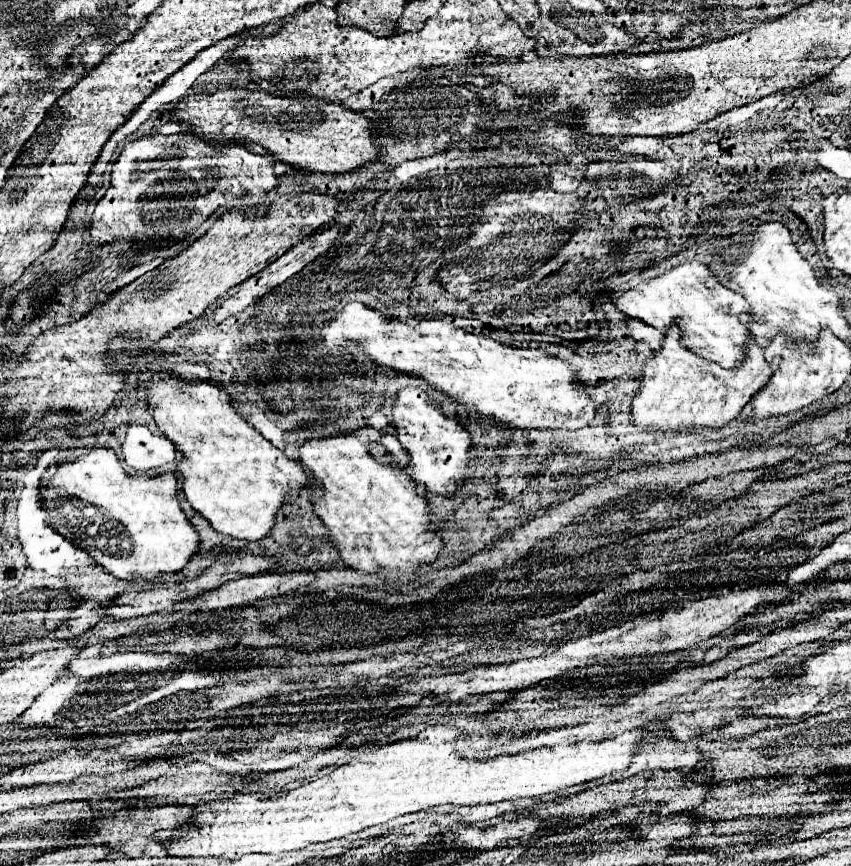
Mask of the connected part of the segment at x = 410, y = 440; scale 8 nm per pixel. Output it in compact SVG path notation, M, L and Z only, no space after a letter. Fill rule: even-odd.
M407 385L397 391L393 405L393 421L397 429L397 439L409 455L409 463L405 471L413 477L413 481L423 483L429 491L439 495L453 495L457 481L473 477L467 471L469 447L471 439L463 425L457 419L449 419L441 413L439 405L431 405L429 395L413 385Z

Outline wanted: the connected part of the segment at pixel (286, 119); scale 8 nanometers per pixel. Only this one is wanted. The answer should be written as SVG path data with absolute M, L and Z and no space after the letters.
M229 89L211 95L199 93L185 97L171 119L187 123L193 133L223 145L225 141L253 141L265 147L277 161L291 167L317 173L345 173L371 161L377 155L377 143L369 131L369 119L341 103L313 97L275 97L265 91Z

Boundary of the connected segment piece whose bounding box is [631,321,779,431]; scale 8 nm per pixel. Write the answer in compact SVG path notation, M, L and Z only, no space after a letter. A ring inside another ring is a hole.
M673 321L673 325L669 325L665 333L661 349L653 351L653 355L645 363L641 387L631 403L633 421L635 425L639 425L639 429L647 425L655 425L663 431L723 427L739 415L739 411L763 385L767 385L773 369L777 369L779 365L779 359L767 363L763 347L759 347L753 339L749 339L745 361L741 361L737 369L721 369L721 365L713 365L711 361L697 357L691 349L679 347L679 339L681 331L679 325Z

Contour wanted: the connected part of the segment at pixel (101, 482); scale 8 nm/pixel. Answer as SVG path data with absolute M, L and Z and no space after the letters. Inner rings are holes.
M101 447L101 449L89 449L87 455L81 455L75 461L69 461L69 465L57 465L57 469L51 469L53 477L49 481L47 487L39 487L43 501L49 501L49 505L43 509L51 511L51 501L59 501L59 499L81 499L85 503L91 503L95 507L103 507L103 517L93 519L89 523L65 523L67 527L63 529L63 537L69 539L73 545L79 545L81 549L85 549L89 553L89 557L93 557L107 573L111 573L117 579L155 579L163 573L175 573L181 571L189 557L199 549L199 535L195 533L195 529L191 527L191 523L187 521L183 509L177 503L177 489L157 489L157 485L177 485L177 479L173 473L161 473L155 477L149 477L149 481L145 481L145 477L135 477L135 475L127 475L115 455L115 451L111 447ZM59 491L77 491L77 495L69 495L63 497Z

